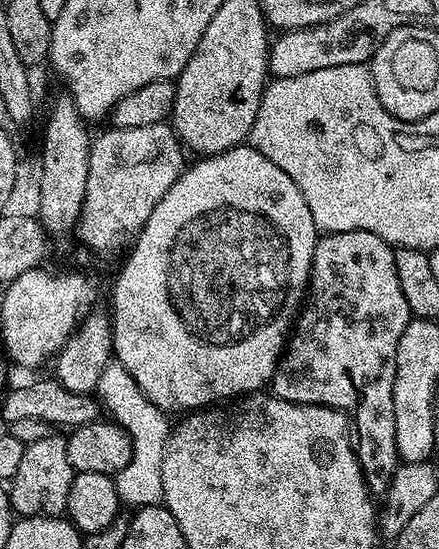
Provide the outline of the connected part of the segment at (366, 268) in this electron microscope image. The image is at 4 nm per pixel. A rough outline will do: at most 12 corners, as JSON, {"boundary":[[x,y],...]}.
{"boundary":[[320,234],[270,394],[347,416],[367,490],[401,466],[391,244]]}

